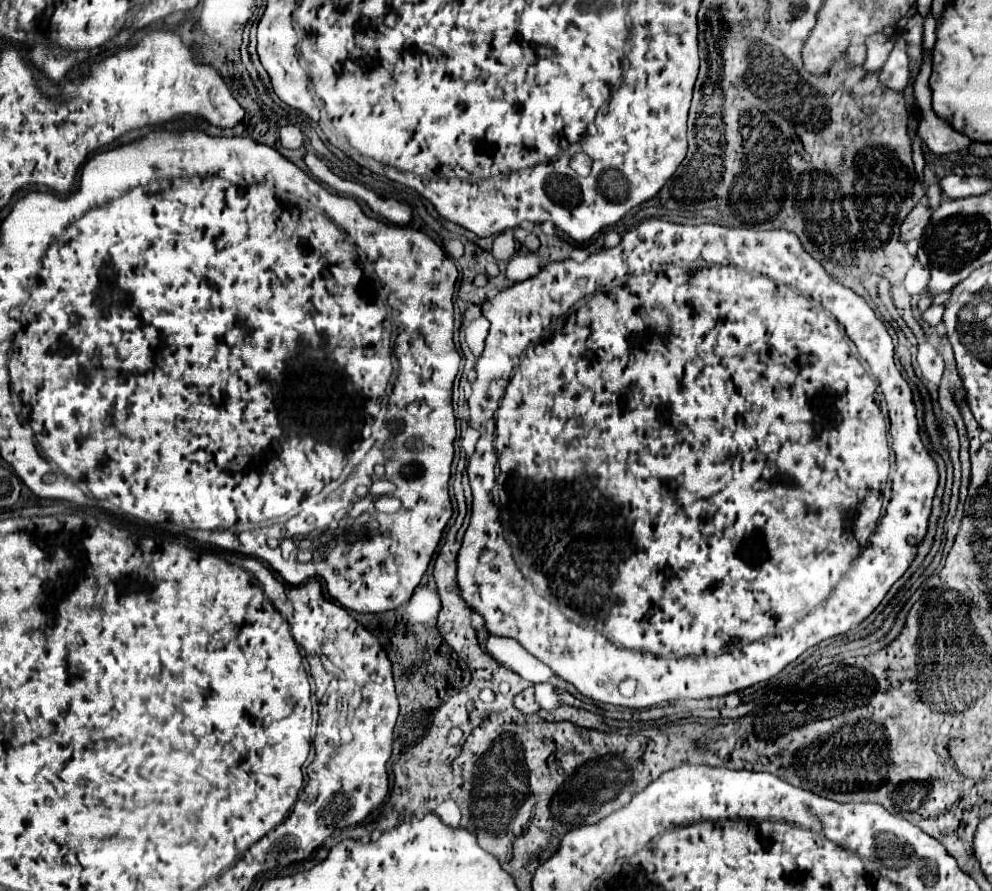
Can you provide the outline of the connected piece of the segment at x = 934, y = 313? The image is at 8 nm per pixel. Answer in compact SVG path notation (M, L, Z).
M931 305L925 313L923 313L923 321L927 321L929 325L937 325L943 317L943 305Z

